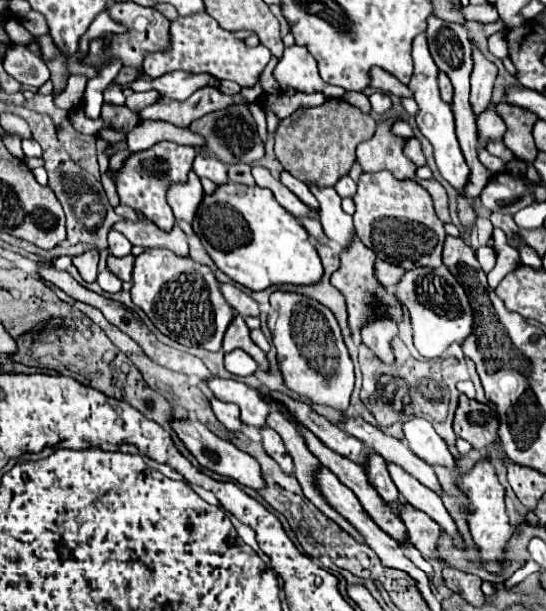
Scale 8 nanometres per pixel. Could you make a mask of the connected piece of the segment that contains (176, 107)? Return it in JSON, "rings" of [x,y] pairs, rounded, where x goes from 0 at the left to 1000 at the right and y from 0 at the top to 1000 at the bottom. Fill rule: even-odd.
{"rings":[[[375,141],[375,144],[364,144],[353,157],[346,157],[335,167],[295,157],[284,170],[262,177],[251,190],[255,190],[255,200],[299,196],[299,200],[321,200],[321,206],[346,206],[350,200],[364,196],[368,190],[394,183],[394,180],[408,180],[430,167],[449,167],[449,164],[441,160],[441,154],[416,160],[397,144]]]}

